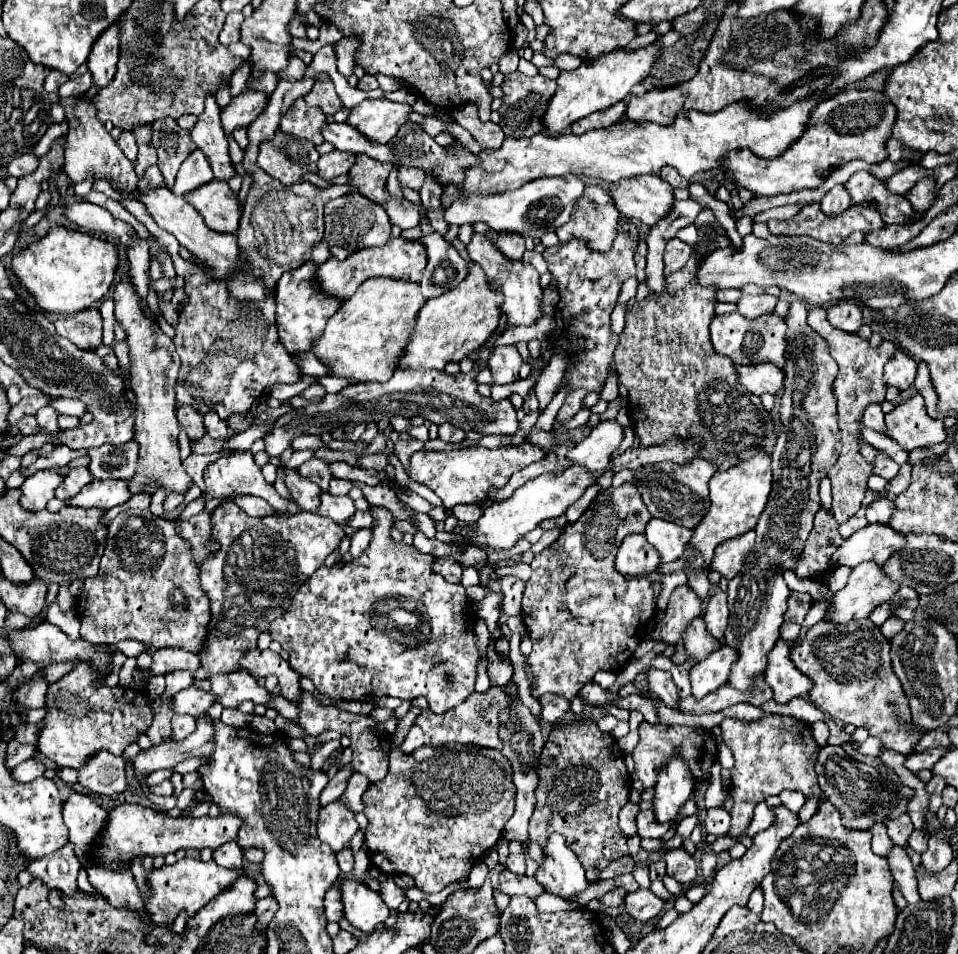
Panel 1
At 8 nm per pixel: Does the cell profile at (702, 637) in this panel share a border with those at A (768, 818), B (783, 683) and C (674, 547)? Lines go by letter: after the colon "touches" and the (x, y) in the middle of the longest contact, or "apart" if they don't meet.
A: apart
B: apart
C: apart

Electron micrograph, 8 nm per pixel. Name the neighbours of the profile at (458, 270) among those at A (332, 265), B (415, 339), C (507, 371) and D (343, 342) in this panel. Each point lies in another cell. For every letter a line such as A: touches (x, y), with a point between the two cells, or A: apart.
A: touches (426, 259)
B: touches (450, 290)
C: apart
D: touches (420, 291)

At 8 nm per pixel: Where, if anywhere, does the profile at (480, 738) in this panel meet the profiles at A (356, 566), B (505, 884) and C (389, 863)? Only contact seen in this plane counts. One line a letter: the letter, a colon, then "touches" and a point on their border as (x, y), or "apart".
A: touches (451, 707)
B: apart
C: touches (463, 744)

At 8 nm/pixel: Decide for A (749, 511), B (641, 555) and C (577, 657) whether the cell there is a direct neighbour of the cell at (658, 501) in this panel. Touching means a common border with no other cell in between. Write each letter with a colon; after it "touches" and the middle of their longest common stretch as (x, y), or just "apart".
A: touches (708, 499)
B: apart
C: touches (642, 499)

